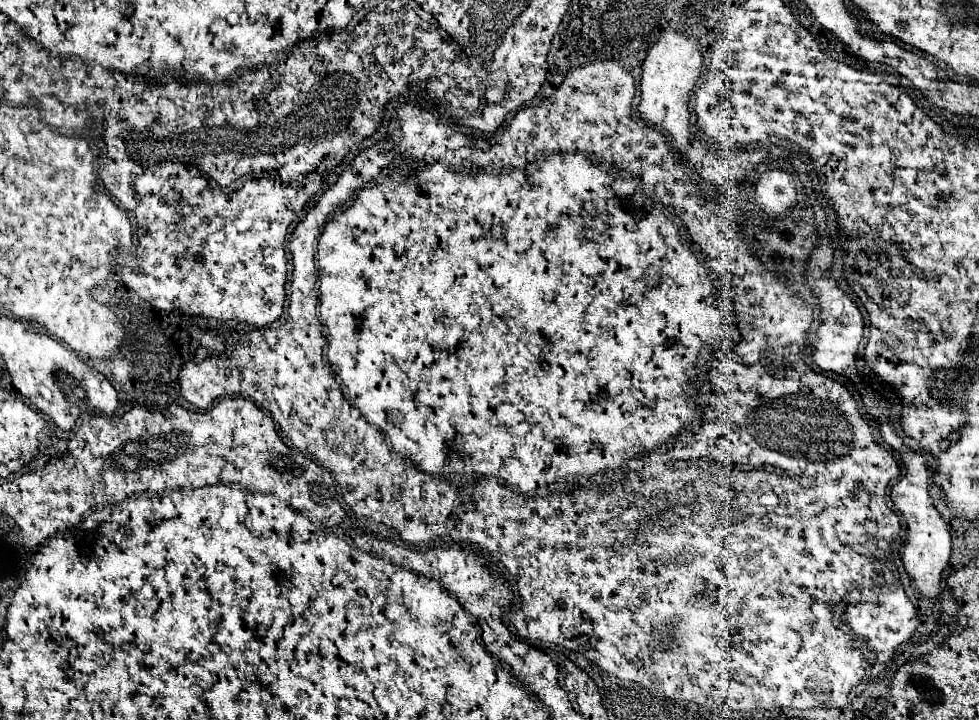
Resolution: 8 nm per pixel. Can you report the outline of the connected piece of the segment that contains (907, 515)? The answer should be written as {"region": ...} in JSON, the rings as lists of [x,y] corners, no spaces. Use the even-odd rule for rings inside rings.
{"region":[[[878,420],[880,433],[884,442],[892,449],[901,452],[903,464],[905,464],[905,476],[895,484],[895,506],[901,510],[905,522],[907,522],[907,536],[905,536],[905,570],[907,574],[919,582],[919,590],[925,596],[937,596],[939,594],[939,580],[941,572],[945,570],[949,556],[951,556],[951,532],[949,526],[943,522],[939,510],[935,508],[935,500],[931,496],[931,482],[933,482],[933,470],[929,468],[927,456],[917,454],[909,446],[905,446],[903,438],[897,436],[893,428],[893,420]]]}

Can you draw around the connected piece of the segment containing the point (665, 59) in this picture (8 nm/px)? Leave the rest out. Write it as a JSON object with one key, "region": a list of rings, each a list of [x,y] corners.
{"region":[[[669,28],[667,32],[661,34],[657,44],[649,48],[649,54],[643,62],[643,74],[641,74],[641,86],[639,86],[641,102],[637,110],[641,118],[647,120],[649,124],[663,126],[673,138],[673,144],[677,146],[681,154],[691,150],[687,148],[693,138],[689,98],[691,98],[691,90],[695,90],[701,78],[701,68],[705,62],[705,48],[707,48],[705,40],[693,40],[689,34]]]}

